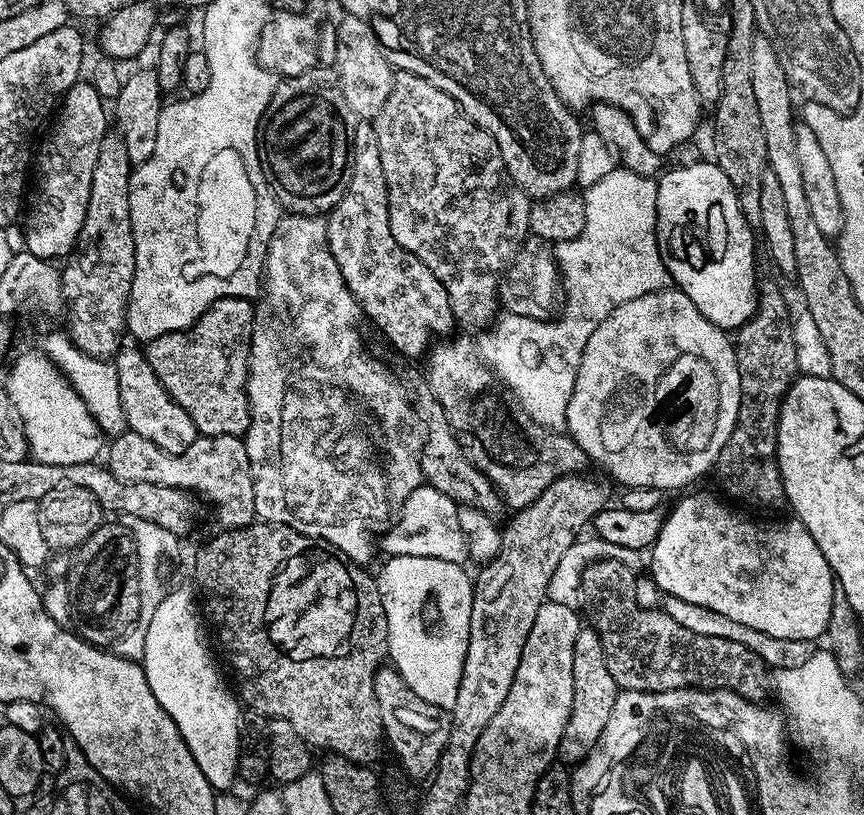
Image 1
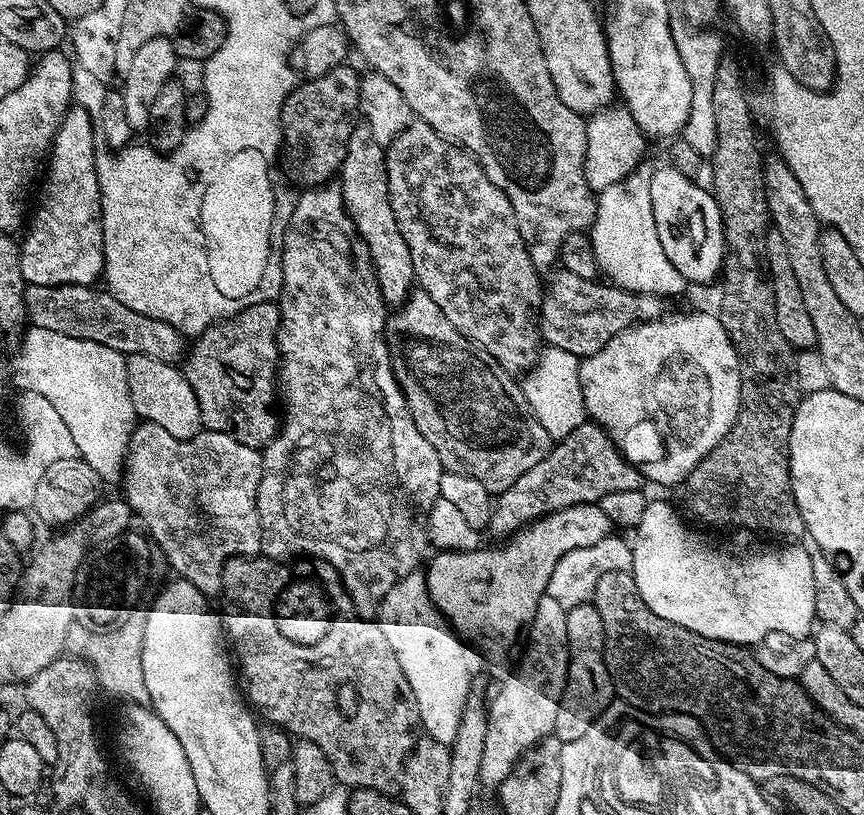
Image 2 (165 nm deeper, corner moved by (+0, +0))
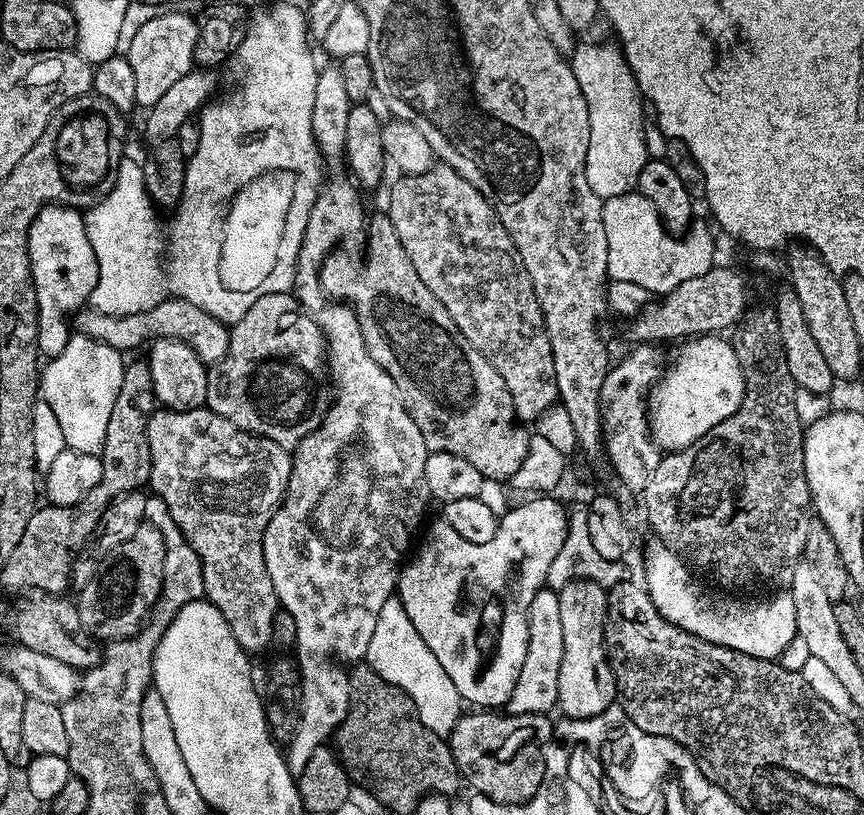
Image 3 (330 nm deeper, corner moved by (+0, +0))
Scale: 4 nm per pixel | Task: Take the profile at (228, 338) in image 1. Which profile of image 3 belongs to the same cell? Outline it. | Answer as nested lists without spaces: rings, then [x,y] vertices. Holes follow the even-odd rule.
[[[292,292],[266,294],[266,298],[258,298],[258,302],[254,302],[254,306],[250,306],[250,310],[246,310],[246,314],[242,314],[242,318],[237,324],[231,325],[228,334],[228,353],[224,356],[223,360],[208,368],[208,402],[206,407],[214,414],[234,422],[234,426],[238,426],[243,432],[250,432],[254,436],[261,436],[270,442],[278,442],[283,448],[292,450],[295,449],[297,444],[301,444],[311,432],[318,430],[318,426],[324,420],[324,415],[329,410],[327,403],[316,404],[320,400],[320,395],[324,392],[324,380],[326,384],[326,345],[322,330],[318,327],[316,321],[301,308],[300,301],[296,299]]]

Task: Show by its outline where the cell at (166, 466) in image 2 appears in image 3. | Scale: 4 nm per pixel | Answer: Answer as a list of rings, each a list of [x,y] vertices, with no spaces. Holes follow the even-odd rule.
[[[206,406],[195,408],[194,410],[182,410],[181,412],[173,408],[157,407],[150,418],[148,441],[150,442],[150,462],[152,463],[152,469],[150,470],[151,491],[155,495],[160,496],[162,502],[166,502],[166,507],[170,510],[170,518],[174,518],[174,522],[178,522],[178,530],[182,530],[182,534],[188,539],[190,546],[198,554],[202,564],[204,596],[218,609],[222,614],[222,618],[226,618],[226,622],[230,626],[238,646],[242,646],[245,652],[249,654],[262,651],[272,640],[272,619],[275,618],[276,612],[278,613],[274,586],[272,585],[270,574],[266,570],[264,535],[266,534],[266,526],[270,522],[270,518],[274,518],[274,514],[280,509],[280,504],[284,501],[284,491],[288,489],[290,474],[292,473],[292,452],[287,448],[283,448],[278,442],[270,442],[261,436],[254,436],[250,432],[243,432],[238,426],[234,426],[234,422],[214,414]]]

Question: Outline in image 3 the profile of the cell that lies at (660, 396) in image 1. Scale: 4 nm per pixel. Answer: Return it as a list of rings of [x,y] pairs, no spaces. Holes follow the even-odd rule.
[[[709,334],[688,338],[679,345],[680,353],[676,361],[665,367],[663,376],[656,381],[651,392],[648,393],[648,420],[652,429],[652,441],[656,447],[665,453],[677,452],[702,438],[718,422],[730,418],[739,408],[744,397],[744,379],[742,378],[742,366],[738,366],[738,358],[734,354],[731,343],[720,334]]]

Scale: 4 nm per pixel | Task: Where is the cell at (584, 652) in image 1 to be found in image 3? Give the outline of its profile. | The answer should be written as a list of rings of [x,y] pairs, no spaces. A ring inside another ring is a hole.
[[[572,580],[558,591],[558,607],[562,618],[562,666],[558,670],[556,702],[567,719],[594,718],[613,707],[618,696],[604,645],[608,593],[598,582]]]

